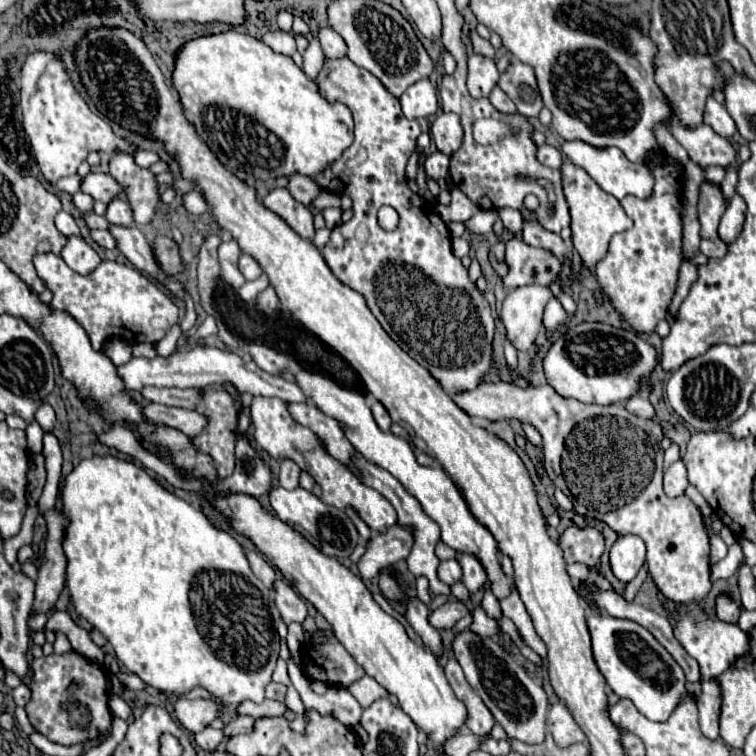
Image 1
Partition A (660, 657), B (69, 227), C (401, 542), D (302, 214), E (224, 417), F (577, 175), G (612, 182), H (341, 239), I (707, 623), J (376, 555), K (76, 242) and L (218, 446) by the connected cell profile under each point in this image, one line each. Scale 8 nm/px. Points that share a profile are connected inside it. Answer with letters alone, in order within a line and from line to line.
A
B
C J
D
E L
F
G
H
I
K

